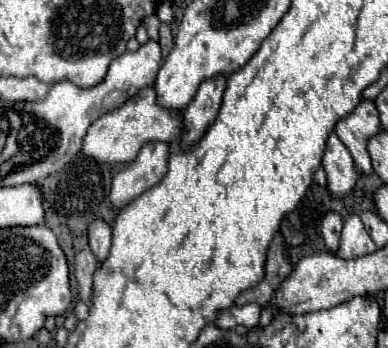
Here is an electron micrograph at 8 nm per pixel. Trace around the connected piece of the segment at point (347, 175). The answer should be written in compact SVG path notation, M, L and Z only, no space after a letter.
M331 133L327 139L323 167L327 173L327 187L335 197L343 197L355 187L359 175L357 167L353 163L349 149L339 141L335 133Z

